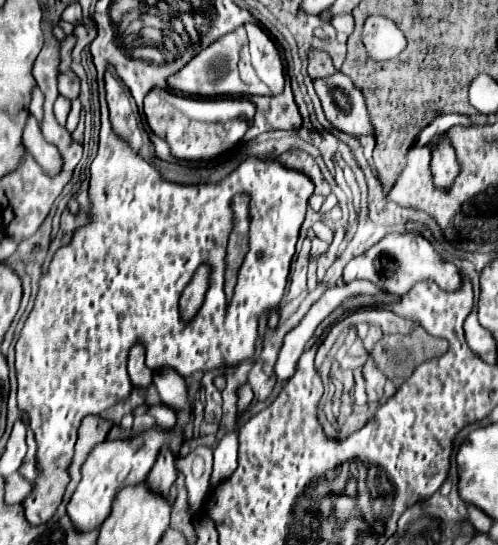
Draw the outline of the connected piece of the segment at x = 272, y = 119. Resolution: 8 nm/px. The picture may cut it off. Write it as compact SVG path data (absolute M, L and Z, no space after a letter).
M286 85L282 93L270 97L252 97L256 103L254 125L248 129L248 139L258 137L264 131L272 129L292 129L302 125L302 115L294 103L292 91Z

